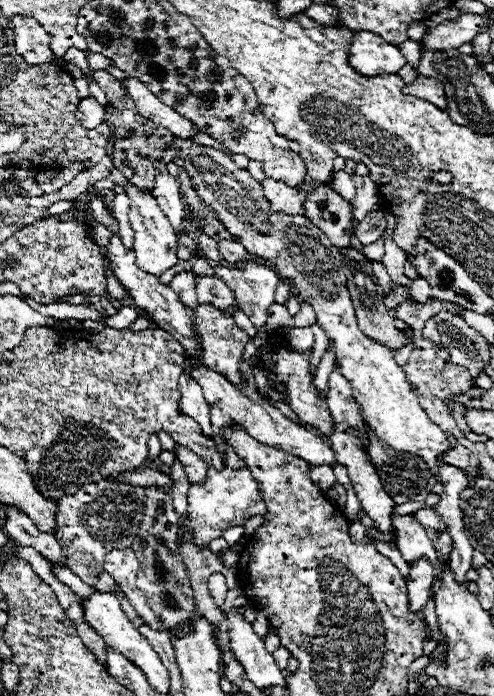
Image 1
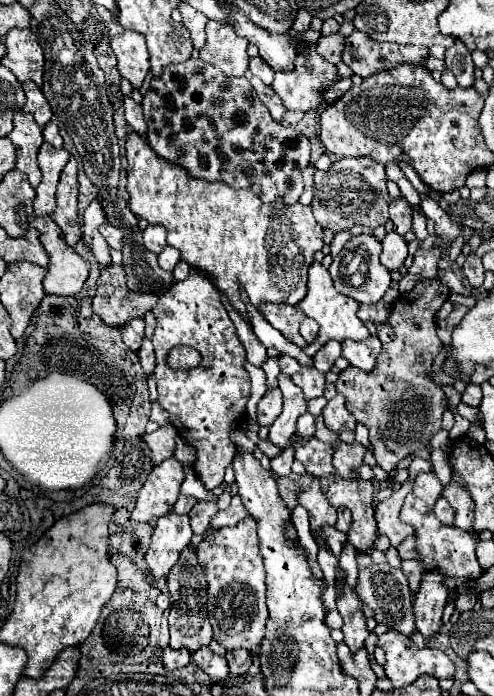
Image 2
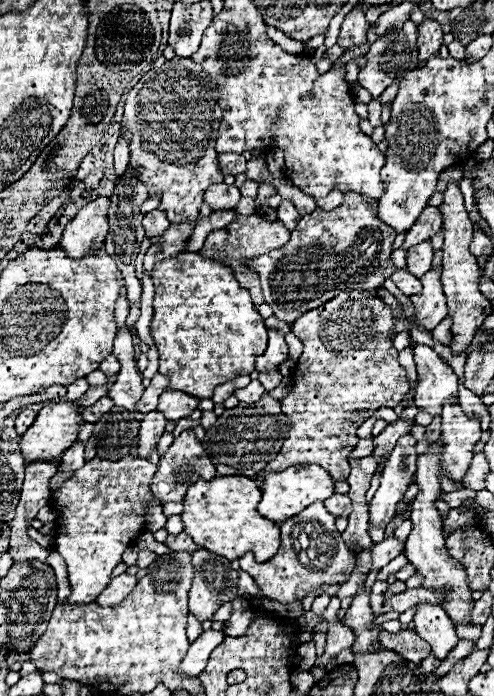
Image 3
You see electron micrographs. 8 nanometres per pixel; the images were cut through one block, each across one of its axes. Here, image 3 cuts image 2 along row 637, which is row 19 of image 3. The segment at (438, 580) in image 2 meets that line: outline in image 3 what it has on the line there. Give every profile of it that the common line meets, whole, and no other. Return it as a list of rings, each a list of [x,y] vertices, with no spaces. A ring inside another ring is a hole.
[[[424,18],[418,26],[418,52],[420,60],[428,60],[432,54],[438,54],[442,46],[442,26],[436,20]]]

